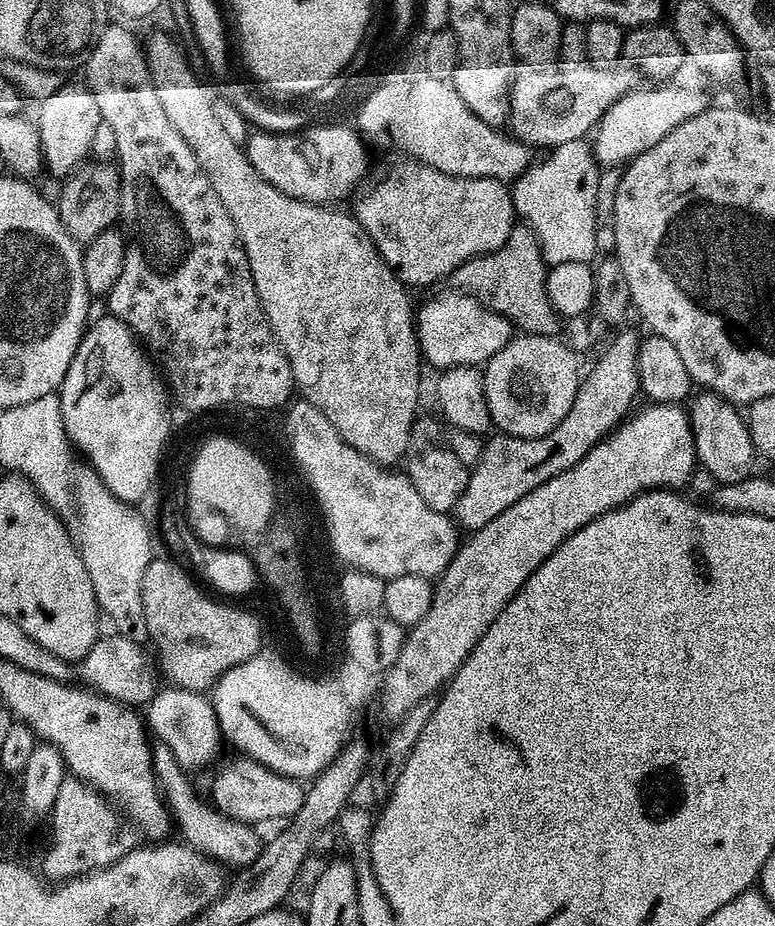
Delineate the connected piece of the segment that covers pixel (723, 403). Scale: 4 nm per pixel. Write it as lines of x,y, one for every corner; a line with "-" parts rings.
704,390
699,394
701,396
697,395
691,401
693,404
690,407
697,461
716,479
717,485
737,484
750,478
754,475
755,468
752,467
758,461
758,453
752,445
752,435
741,409
713,392

